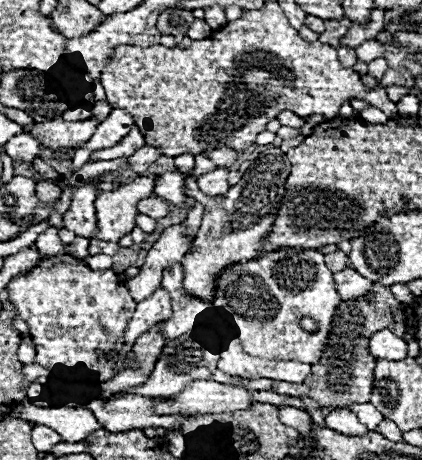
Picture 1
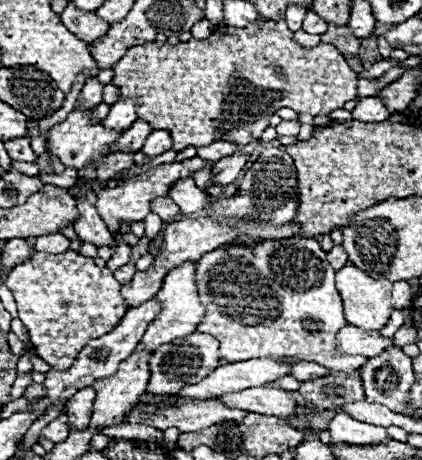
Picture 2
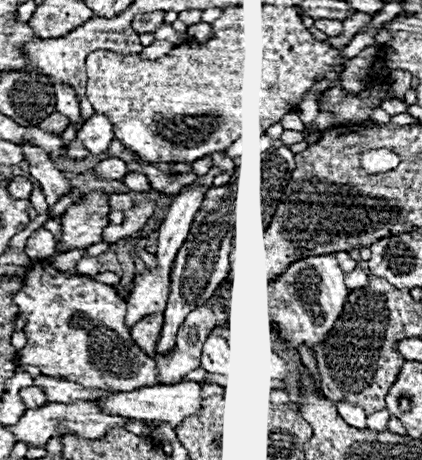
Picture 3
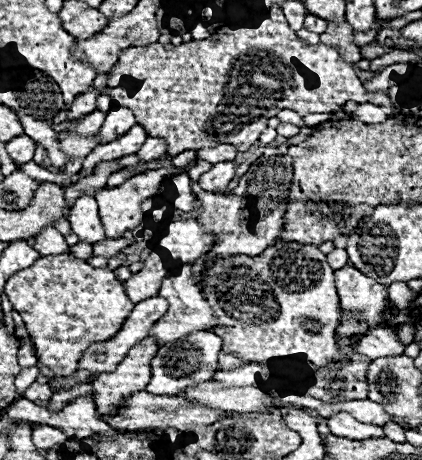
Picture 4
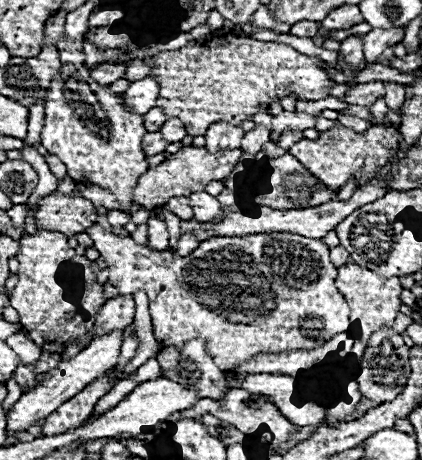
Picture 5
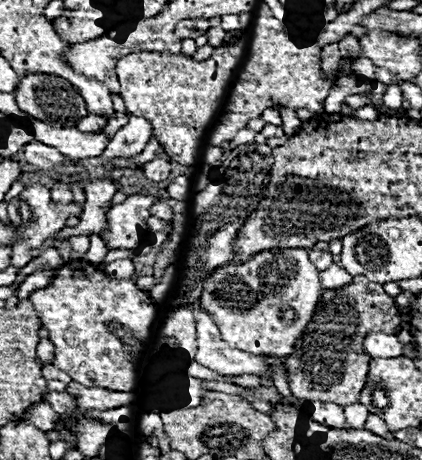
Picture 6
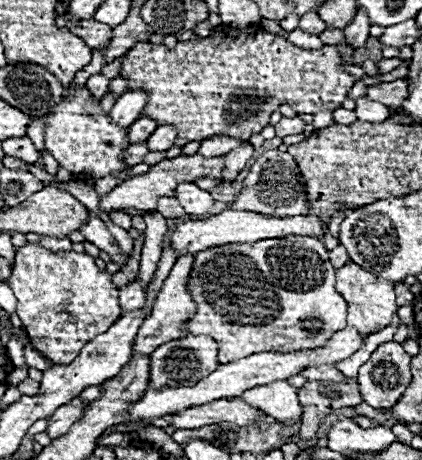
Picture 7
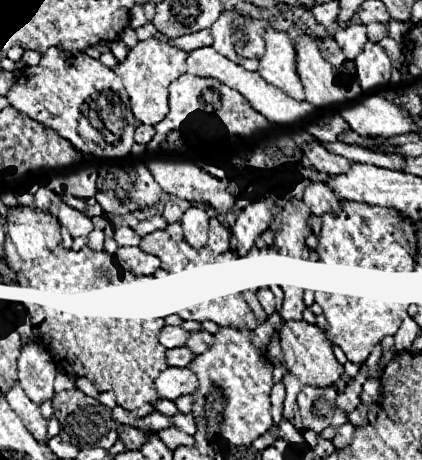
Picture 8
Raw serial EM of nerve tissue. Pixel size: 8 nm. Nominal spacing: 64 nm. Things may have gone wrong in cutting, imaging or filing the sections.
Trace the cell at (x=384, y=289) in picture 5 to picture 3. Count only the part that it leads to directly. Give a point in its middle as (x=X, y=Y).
(x=359, y=278)

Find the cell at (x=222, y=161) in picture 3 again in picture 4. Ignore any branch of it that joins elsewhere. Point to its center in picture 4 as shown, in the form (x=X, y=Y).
(x=221, y=153)

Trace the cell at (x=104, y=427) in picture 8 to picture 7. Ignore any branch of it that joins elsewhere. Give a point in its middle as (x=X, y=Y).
(x=170, y=12)

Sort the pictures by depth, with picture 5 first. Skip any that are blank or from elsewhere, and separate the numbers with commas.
5, 8, 7, 2, 4, 1, 6, 3

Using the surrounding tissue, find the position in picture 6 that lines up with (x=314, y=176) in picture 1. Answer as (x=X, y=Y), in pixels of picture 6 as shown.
(x=301, y=172)

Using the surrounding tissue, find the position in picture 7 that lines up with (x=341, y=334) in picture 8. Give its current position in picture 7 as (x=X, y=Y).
(x=47, y=250)

